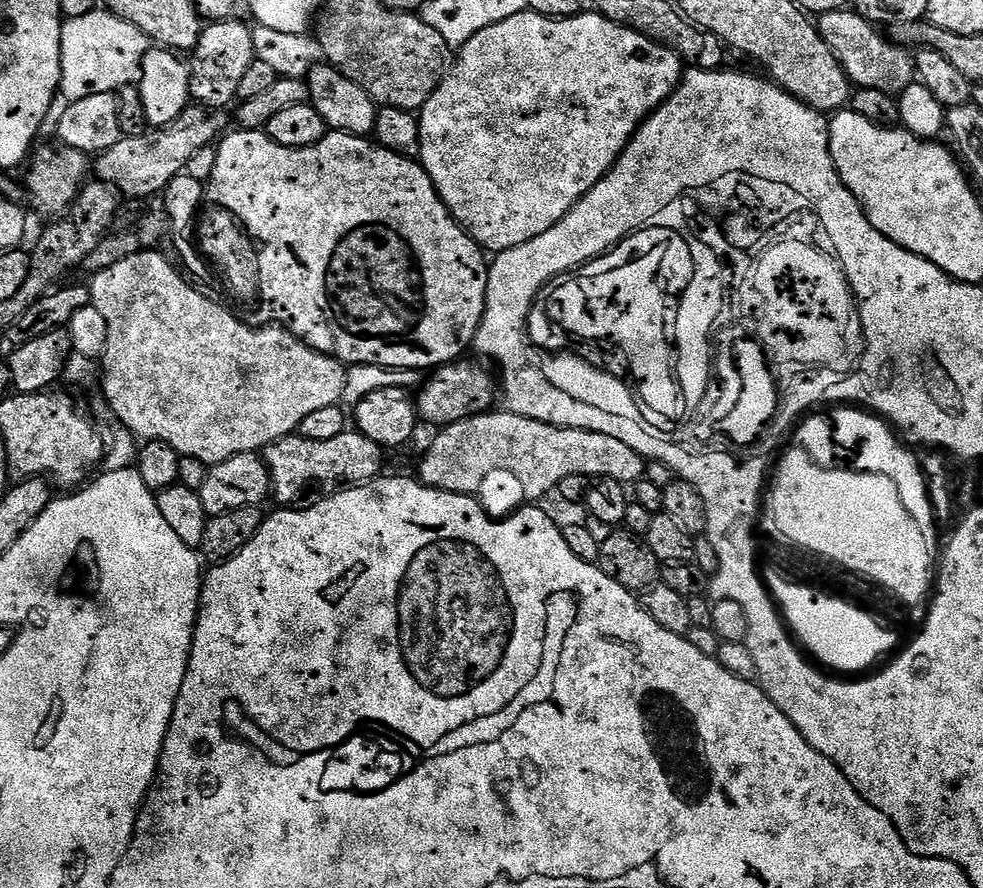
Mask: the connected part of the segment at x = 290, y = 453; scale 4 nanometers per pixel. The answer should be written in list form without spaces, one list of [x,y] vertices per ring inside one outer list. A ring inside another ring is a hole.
[[[346,430],[338,434],[338,438],[329,438],[327,442],[314,442],[310,438],[302,438],[298,434],[284,436],[278,442],[269,444],[262,452],[264,461],[268,463],[268,473],[272,478],[272,492],[274,500],[276,496],[277,505],[292,506],[296,500],[311,484],[317,484],[320,488],[325,488],[325,493],[331,494],[345,486],[355,486],[367,484],[370,480],[375,480],[381,475],[380,467],[384,464],[385,449],[378,446],[378,442],[370,442],[370,438],[363,436],[361,432]]]

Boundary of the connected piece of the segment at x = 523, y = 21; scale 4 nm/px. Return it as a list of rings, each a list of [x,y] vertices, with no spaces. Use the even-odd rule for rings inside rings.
[[[531,10],[514,14],[514,18],[506,18],[506,22],[486,26],[486,30],[474,34],[474,38],[470,38],[470,42],[466,42],[455,53],[443,80],[434,94],[430,94],[424,107],[419,109],[418,163],[434,182],[436,192],[450,214],[472,235],[485,253],[505,252],[514,246],[522,246],[522,242],[530,242],[530,238],[538,238],[538,234],[546,234],[550,226],[559,222],[611,170],[632,135],[639,130],[640,124],[668,100],[672,91],[680,85],[681,75],[682,61],[670,49],[663,48],[634,30],[610,22],[610,18],[595,10],[585,10],[579,16],[571,16],[565,20],[555,20]]]

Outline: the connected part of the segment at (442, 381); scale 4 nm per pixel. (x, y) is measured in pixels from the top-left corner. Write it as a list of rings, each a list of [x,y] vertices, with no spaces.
[[[461,358],[453,360],[451,364],[442,364],[429,375],[432,377],[425,382],[420,396],[418,392],[415,397],[416,410],[423,423],[425,420],[428,424],[436,424],[435,426],[453,424],[471,416],[479,416],[481,412],[489,411],[495,405],[492,404],[495,400],[497,403],[498,380],[493,369],[479,359],[476,359],[477,361],[468,359]]]

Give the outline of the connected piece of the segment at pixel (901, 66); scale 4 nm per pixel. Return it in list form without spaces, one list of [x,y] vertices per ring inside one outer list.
[[[821,12],[818,16],[818,27],[820,37],[826,42],[826,46],[830,46],[834,58],[838,58],[842,70],[856,88],[899,94],[917,79],[913,53],[889,40],[877,25],[859,12]]]

